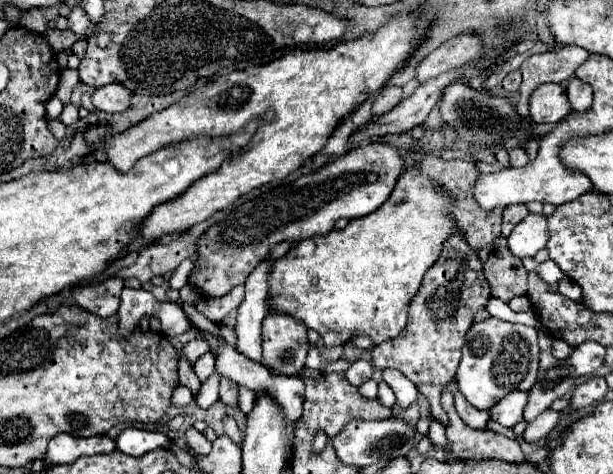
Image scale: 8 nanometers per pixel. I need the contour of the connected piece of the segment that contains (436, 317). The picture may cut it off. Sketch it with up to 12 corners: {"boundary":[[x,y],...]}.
{"boundary":[[454,225],[372,365],[404,373],[446,425],[474,315],[492,297]]}

